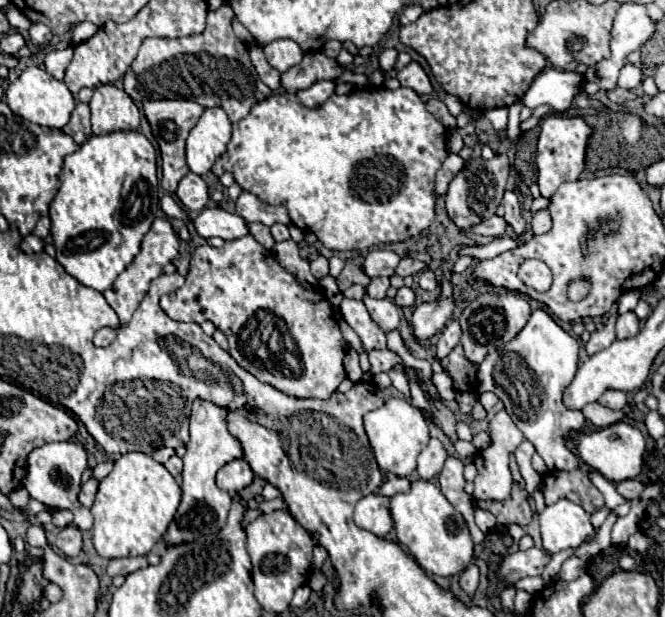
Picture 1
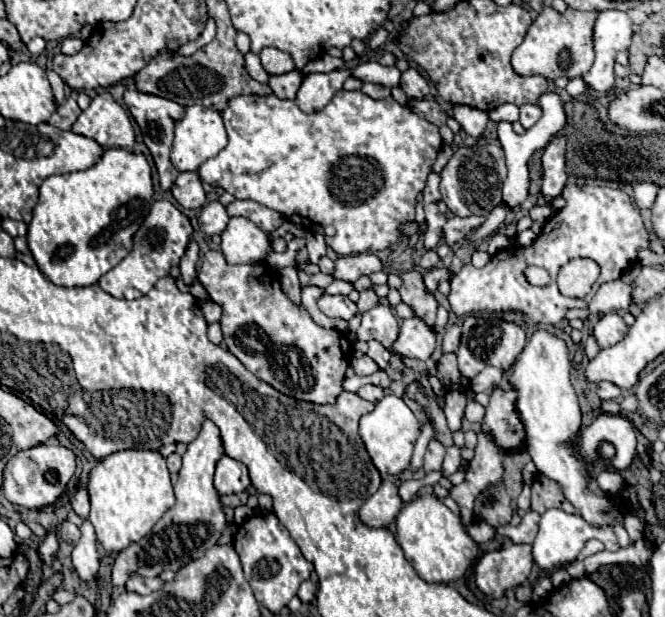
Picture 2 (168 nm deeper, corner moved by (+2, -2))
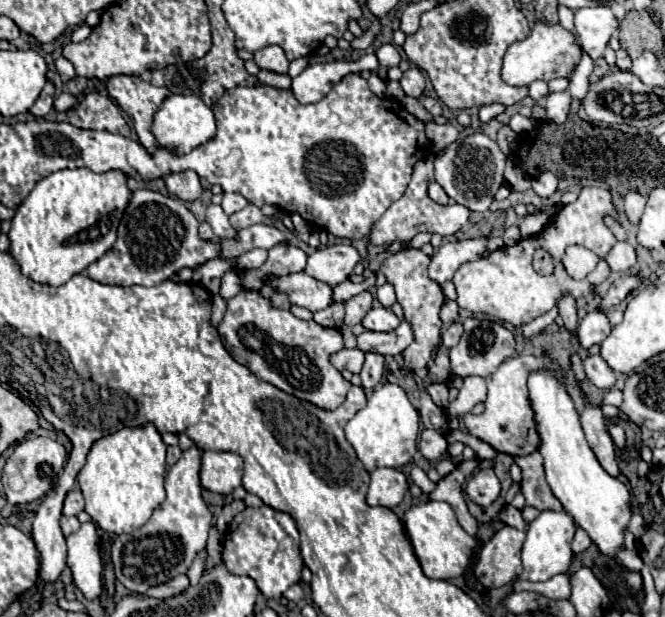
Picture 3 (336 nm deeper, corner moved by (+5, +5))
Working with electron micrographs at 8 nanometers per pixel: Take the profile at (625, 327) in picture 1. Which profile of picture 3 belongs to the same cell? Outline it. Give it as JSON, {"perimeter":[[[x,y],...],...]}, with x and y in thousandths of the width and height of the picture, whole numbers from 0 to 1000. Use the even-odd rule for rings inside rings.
{"perimeter":[[[890,504],[866,530],[869,562],[884,569],[893,556],[905,556],[917,543],[917,536],[920,536],[920,527],[911,517],[911,511],[905,504]]]}

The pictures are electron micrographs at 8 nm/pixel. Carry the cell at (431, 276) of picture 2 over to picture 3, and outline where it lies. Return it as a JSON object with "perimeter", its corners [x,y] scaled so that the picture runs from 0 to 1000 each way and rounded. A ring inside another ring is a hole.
{"perimeter":[[[716,384],[716,387],[695,387],[695,391],[674,391],[665,394],[656,410],[650,413],[650,426],[644,433],[647,452],[656,459],[677,455],[692,429],[704,423],[716,423],[725,417],[734,417],[734,384]]]}

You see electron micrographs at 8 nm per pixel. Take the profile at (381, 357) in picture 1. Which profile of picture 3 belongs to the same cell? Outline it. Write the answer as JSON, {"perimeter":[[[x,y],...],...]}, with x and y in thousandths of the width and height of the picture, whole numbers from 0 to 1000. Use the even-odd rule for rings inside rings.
{"perimeter":[[[514,566],[502,575],[496,575],[496,588],[514,601],[514,598],[523,598],[529,605],[541,605],[544,592],[547,592],[547,572],[541,566]]]}

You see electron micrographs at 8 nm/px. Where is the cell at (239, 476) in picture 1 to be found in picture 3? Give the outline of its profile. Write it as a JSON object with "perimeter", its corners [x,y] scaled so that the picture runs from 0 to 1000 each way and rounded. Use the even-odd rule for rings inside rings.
{"perimeter":[[[304,731],[301,786],[319,799],[349,799],[364,780],[364,741],[343,731]]]}

